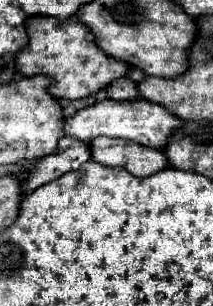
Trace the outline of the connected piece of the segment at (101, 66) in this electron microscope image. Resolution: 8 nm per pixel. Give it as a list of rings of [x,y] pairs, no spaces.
[[[30,17],[26,19],[26,31],[30,37],[30,43],[26,49],[18,53],[16,69],[26,75],[48,75],[54,79],[50,93],[56,99],[84,99],[88,95],[94,95],[102,89],[106,89],[116,79],[124,77],[130,71],[130,65],[106,55],[92,35],[92,31],[80,23],[74,21],[58,21],[54,17]]]

